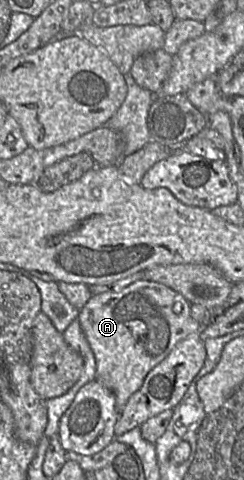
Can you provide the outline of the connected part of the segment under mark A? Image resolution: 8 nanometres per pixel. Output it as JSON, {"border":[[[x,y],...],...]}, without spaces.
{"border":[[[138,280],[129,286],[123,288],[120,291],[105,292],[102,294],[93,295],[83,308],[79,310],[77,319],[79,320],[81,329],[84,336],[94,354],[96,362],[96,379],[108,388],[115,396],[116,405],[119,411],[124,407],[130,396],[135,393],[143,384],[143,381],[147,374],[162,360],[164,360],[178,342],[185,339],[189,335],[199,334],[202,330],[202,326],[191,317],[191,304],[178,292],[170,287],[149,280]]]}

